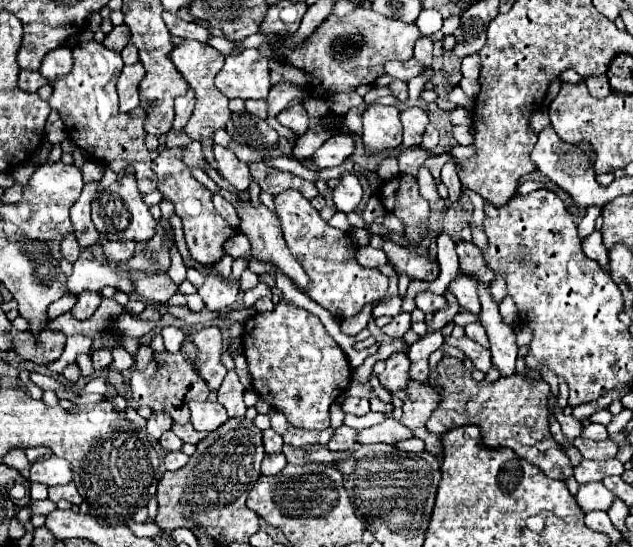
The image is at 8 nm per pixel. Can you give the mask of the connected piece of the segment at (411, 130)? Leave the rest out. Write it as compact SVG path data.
M409 107L401 111L401 123L403 123L403 145L405 147L421 145L423 131L427 127L427 113L419 107Z

